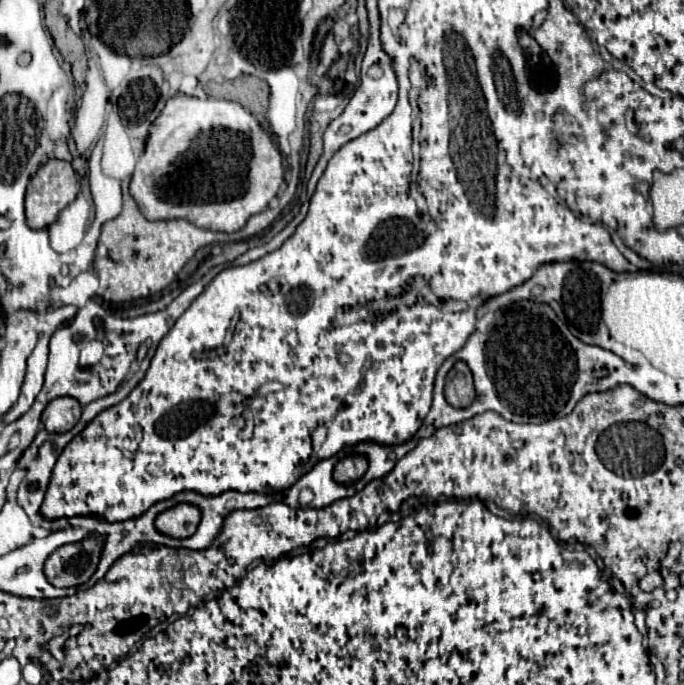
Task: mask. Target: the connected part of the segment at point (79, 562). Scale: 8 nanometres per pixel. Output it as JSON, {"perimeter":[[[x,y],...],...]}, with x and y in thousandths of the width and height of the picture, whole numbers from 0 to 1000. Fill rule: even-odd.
{"perimeter":[[[129,784],[91,796],[64,822],[64,839],[79,857],[117,857],[140,834],[149,804],[149,784]]]}

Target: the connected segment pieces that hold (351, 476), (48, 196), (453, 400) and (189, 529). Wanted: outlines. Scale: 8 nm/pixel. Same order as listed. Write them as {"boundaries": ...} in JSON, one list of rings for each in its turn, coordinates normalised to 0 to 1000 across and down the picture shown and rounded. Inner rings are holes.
{"boundaries":[[[[523,664],[523,667],[506,667],[506,670],[497,670],[488,682],[488,699],[491,705],[515,705],[520,699],[529,699],[532,696],[532,688],[538,685],[538,673]]],[[[73,232],[67,241],[61,241],[56,247],[56,253],[44,261],[41,276],[38,276],[38,323],[44,334],[67,334],[82,317],[85,311],[111,291],[117,279],[117,267],[114,267],[114,255],[105,247],[105,241],[99,235],[85,235],[85,232]]],[[[670,527],[652,550],[649,577],[661,594],[687,594],[693,585],[690,545],[681,530]]],[[[257,737],[240,749],[234,749],[225,761],[228,772],[237,781],[254,784],[254,787],[272,787],[281,784],[292,764],[292,746],[284,737]]]]}

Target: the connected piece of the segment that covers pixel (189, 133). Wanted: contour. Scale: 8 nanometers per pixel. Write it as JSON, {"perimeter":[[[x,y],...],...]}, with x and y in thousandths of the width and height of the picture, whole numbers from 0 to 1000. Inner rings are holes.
{"perimeter":[[[251,142],[219,185],[213,220],[202,232],[193,255],[190,285],[213,320],[275,320],[289,331],[339,340],[351,337],[368,314],[392,302],[412,264],[415,244],[409,218],[363,159],[330,145]]]}

